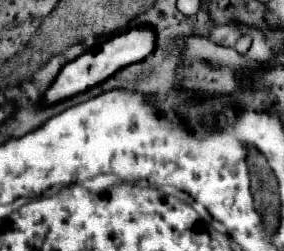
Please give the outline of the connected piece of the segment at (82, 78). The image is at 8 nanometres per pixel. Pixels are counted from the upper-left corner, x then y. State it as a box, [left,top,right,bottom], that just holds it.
[43,26,155,104]

